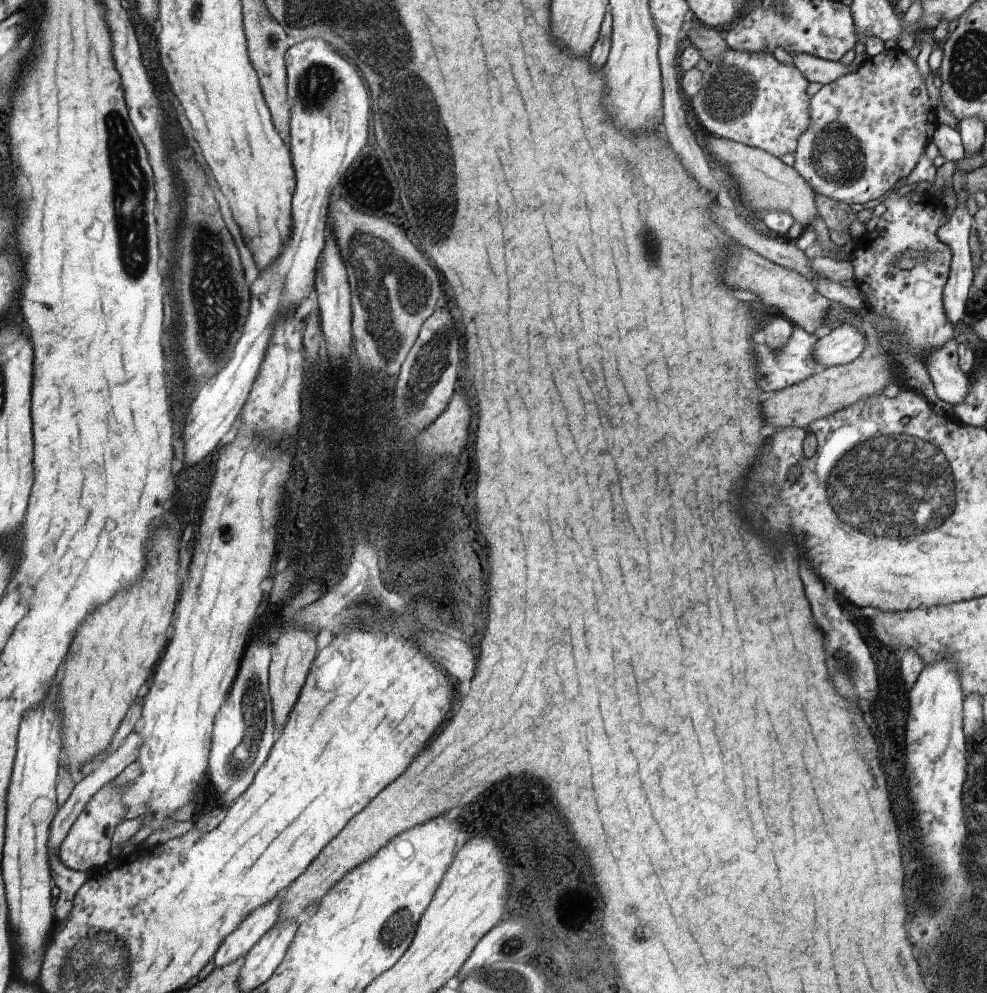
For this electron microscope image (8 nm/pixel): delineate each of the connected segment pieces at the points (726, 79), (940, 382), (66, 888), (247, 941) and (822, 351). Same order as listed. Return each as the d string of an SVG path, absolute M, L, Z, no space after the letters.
M726 48L726 52L720 56L720 60L714 60L710 62L710 67L704 71L702 76L702 88L691 98L692 108L694 114L703 128L711 132L712 135L728 140L733 140L745 145L750 145L754 148L765 150L766 152L773 153L774 156L781 157L788 153L796 152L798 146L798 138L808 130L808 124L810 124L810 96L807 94L808 80L804 78L804 74L796 68L796 65L791 63L781 63L776 60L774 54L750 54L750 52L738 52L738 50L732 50L732 48Z
M954 341L946 342L942 348L932 350L924 358L924 366L932 379L936 396L952 407L962 404L970 392L970 381L960 370L958 343Z
M56 854L50 856L50 867L53 869L53 880L60 890L55 908L58 908L58 919L63 920L74 906L76 892L88 882L95 870L80 872L69 869L62 864Z
M285 894L258 908L242 922L239 928L223 940L214 958L214 969L220 969L236 963L247 955L252 948L265 936L278 922L279 906Z
M842 324L832 329L830 334L820 337L814 344L814 360L825 367L852 362L862 354L866 337L850 324Z

